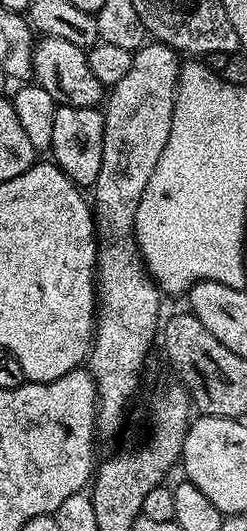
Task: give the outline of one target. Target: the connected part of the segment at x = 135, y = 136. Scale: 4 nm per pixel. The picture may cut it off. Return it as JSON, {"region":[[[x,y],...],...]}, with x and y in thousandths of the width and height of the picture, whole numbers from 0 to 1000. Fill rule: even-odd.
{"region":[[[599,77],[567,94],[543,96],[547,111],[522,128],[518,139],[494,149],[474,151],[474,158],[429,179],[425,205],[417,207],[417,284],[409,286],[409,324],[393,331],[377,363],[385,363],[385,380],[377,373],[377,409],[385,414],[385,431],[393,448],[409,461],[393,471],[393,492],[385,495],[385,520],[393,525],[393,589],[385,593],[385,635],[368,665],[360,669],[360,695],[368,706],[385,712],[385,723],[401,731],[401,761],[385,776],[385,808],[433,817],[466,817],[498,802],[498,778],[514,772],[514,763],[530,757],[530,748],[563,734],[563,702],[579,697],[579,687],[595,682],[595,665],[611,659],[611,650],[632,650],[636,631],[652,621],[652,599],[644,606],[644,561],[652,548],[628,535],[607,516],[595,514],[595,503],[579,499],[579,488],[563,476],[563,465],[547,461],[547,409],[555,407],[555,384],[571,384],[571,362],[587,362],[587,347],[603,347],[603,331],[619,331],[636,301],[652,301],[652,286],[668,286],[668,271],[684,264],[684,249],[700,234],[700,203],[709,202],[709,183],[725,171],[725,136],[733,130],[733,109],[700,89],[640,77]]]}

